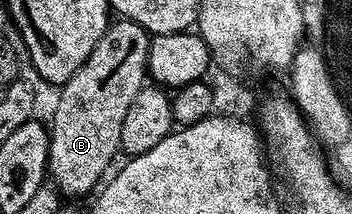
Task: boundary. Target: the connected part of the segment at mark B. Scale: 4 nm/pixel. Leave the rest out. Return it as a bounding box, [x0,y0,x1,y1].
[48,18,150,195]

